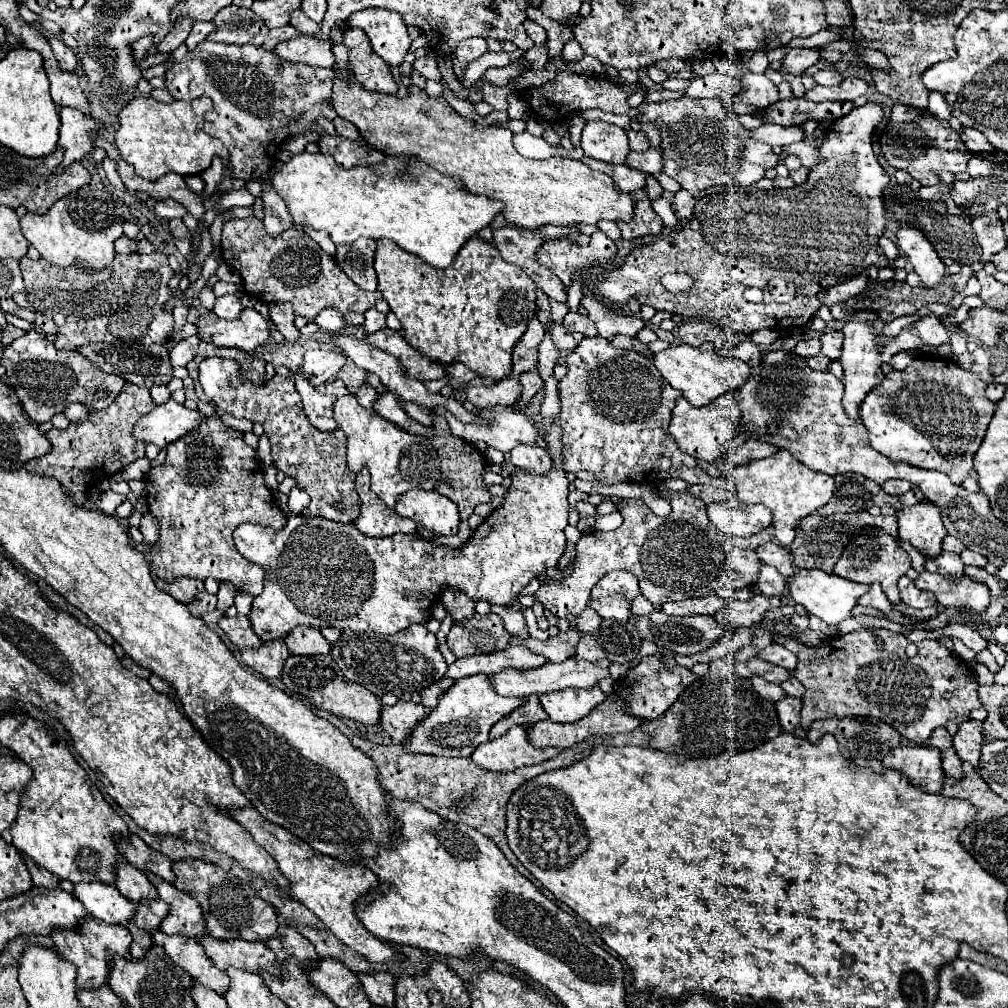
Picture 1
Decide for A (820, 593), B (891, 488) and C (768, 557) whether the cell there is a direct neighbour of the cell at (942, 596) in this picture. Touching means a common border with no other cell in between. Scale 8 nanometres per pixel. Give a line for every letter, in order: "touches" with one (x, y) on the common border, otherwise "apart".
A: apart
B: apart
C: apart

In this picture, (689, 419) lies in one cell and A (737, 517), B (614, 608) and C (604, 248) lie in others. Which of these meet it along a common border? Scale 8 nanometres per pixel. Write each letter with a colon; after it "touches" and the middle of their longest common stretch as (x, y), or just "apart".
A: apart
B: apart
C: apart

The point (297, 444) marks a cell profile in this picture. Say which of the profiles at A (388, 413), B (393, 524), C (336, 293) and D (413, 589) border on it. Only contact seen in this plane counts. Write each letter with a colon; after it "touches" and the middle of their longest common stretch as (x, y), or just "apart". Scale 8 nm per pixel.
A: apart
B: touches (359, 497)
C: apart
D: touches (326, 518)

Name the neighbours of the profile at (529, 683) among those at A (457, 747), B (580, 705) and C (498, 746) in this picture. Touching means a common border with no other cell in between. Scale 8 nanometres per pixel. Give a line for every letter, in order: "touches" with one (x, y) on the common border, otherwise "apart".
A: touches (502, 694)
B: touches (568, 688)
C: apart

